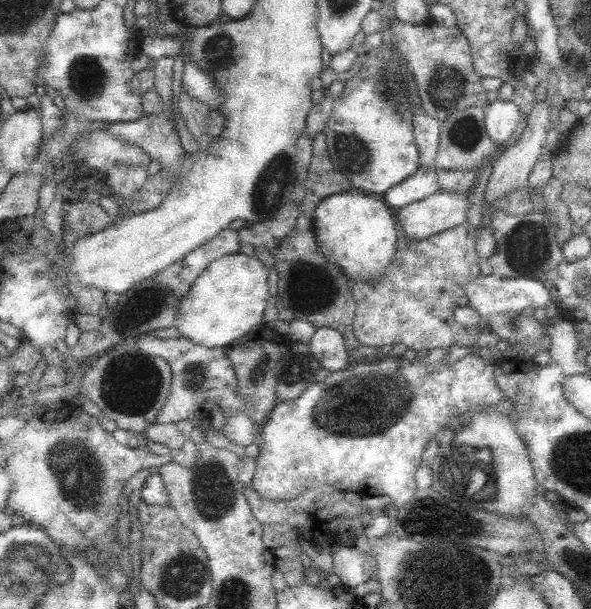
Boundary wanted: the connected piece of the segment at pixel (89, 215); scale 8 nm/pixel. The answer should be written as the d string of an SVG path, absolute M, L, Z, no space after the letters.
M76 202L68 214L64 214L64 230L74 232L76 238L84 238L114 224L114 216L104 212L98 202Z

